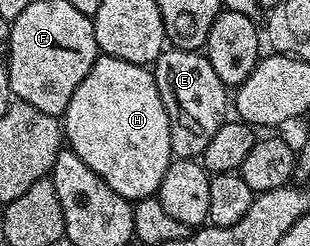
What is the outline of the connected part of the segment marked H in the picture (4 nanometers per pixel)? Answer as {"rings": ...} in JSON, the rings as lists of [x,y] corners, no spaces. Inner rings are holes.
{"rings":[[[98,56],[83,83],[75,87],[75,95],[71,95],[71,103],[67,103],[63,114],[63,137],[68,148],[73,149],[111,191],[123,195],[131,203],[154,196],[159,183],[163,183],[163,175],[167,175],[170,161],[174,160],[169,116],[152,72],[144,65],[114,57]]]}

